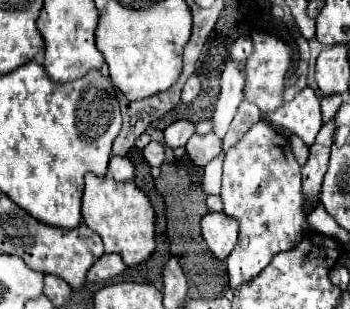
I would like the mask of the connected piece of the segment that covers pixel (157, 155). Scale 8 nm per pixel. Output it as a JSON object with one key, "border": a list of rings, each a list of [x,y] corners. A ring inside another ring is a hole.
{"border":[[[150,141],[146,147],[144,147],[144,159],[148,161],[150,167],[160,167],[162,161],[164,161],[164,145],[158,143],[158,141]]]}

